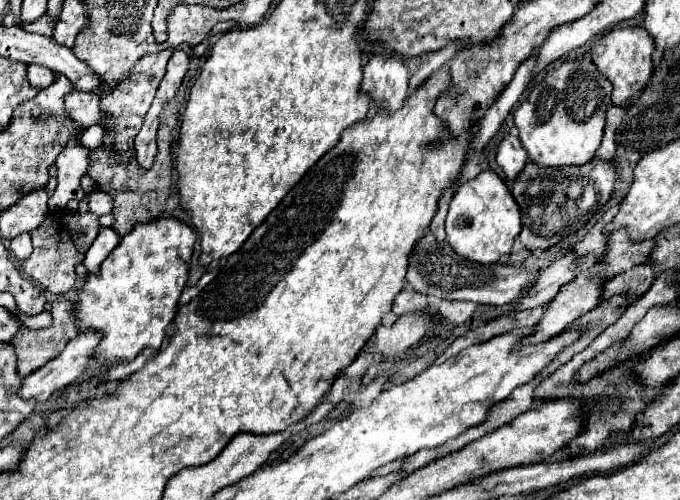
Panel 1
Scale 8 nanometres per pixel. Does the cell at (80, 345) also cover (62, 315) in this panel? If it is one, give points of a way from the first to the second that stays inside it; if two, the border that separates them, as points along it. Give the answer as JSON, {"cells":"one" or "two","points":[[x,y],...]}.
{"cells":"two","points":[[24,377],[35,373],[35,370],[47,364],[49,360],[56,358],[64,350],[64,347],[80,333]]}

